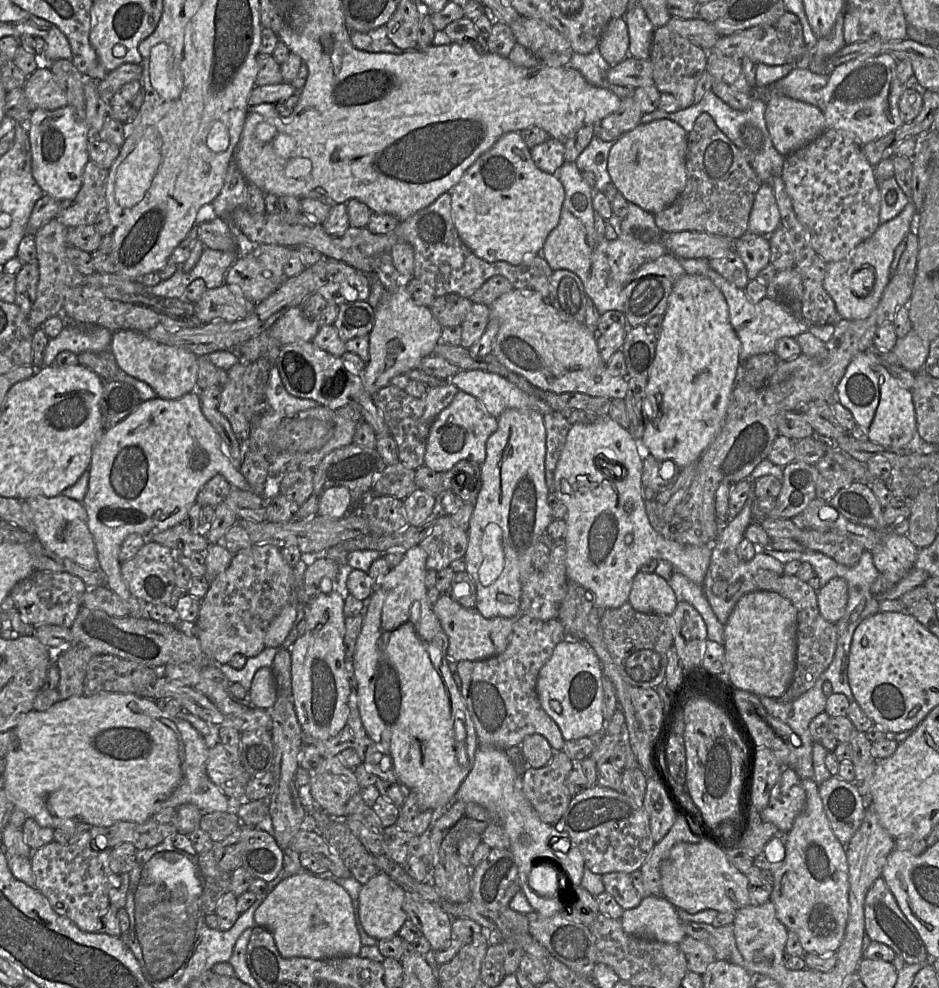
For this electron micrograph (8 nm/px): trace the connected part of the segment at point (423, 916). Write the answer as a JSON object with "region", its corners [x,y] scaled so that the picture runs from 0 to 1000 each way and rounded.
{"region":[[[431,903],[430,921],[462,963],[476,959],[480,951],[480,934],[485,928],[477,926],[466,916],[436,903]]]}

